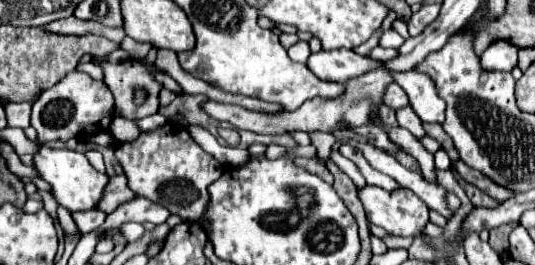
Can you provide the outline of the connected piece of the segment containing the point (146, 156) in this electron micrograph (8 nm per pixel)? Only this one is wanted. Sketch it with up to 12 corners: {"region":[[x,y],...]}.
{"region":[[171,121],[115,149],[133,193],[201,217],[223,165]]}

